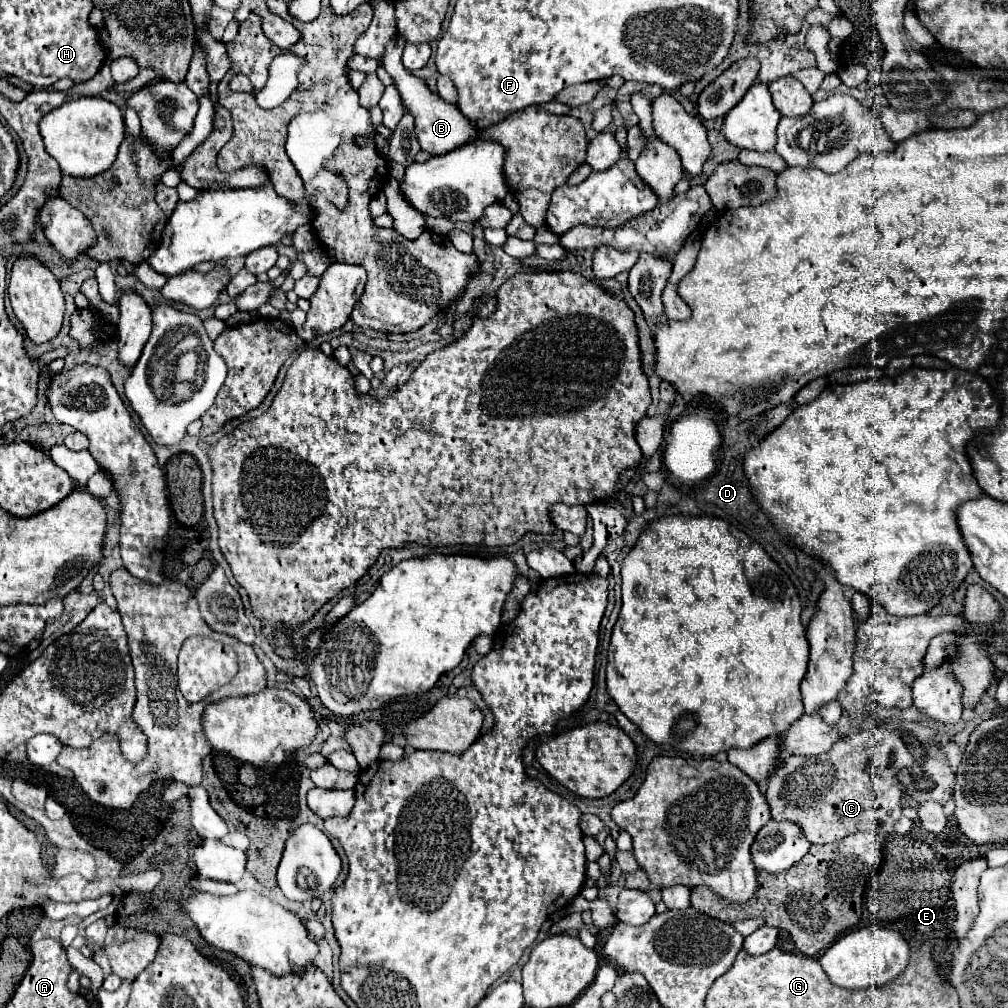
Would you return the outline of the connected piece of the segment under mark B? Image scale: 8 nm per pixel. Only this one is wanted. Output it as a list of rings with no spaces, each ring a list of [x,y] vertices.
[[[396,35],[396,37],[386,45],[386,53],[384,53],[384,57],[382,57],[382,65],[384,65],[384,69],[388,71],[388,75],[394,79],[394,87],[398,89],[406,111],[410,111],[410,115],[414,115],[416,137],[418,137],[420,147],[422,147],[424,151],[428,151],[430,155],[442,155],[442,153],[448,153],[448,151],[452,151],[452,149],[468,143],[468,141],[476,135],[474,125],[462,115],[462,111],[458,111],[456,105],[446,103],[438,93],[432,93],[432,91],[428,89],[426,81],[418,79],[418,77],[412,75],[406,67],[402,67],[400,55],[402,55],[404,43],[406,43],[406,41],[402,39],[402,35]]]

